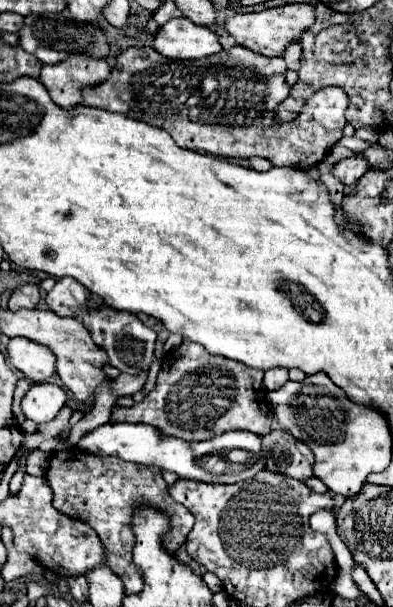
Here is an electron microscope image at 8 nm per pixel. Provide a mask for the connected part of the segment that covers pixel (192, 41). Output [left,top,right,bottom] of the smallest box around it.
[153,18,223,60]

